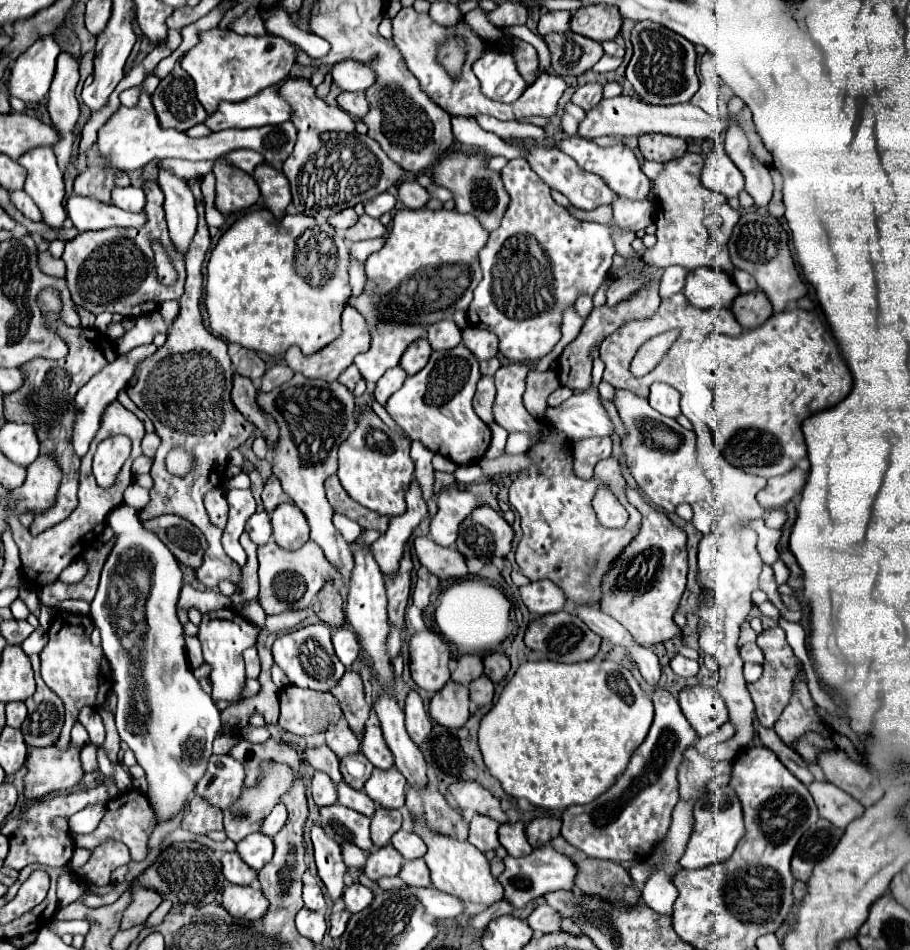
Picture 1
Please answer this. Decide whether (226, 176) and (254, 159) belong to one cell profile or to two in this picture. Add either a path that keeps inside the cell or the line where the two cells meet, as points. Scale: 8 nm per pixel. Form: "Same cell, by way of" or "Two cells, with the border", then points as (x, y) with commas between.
Two cells, with the border (224, 158), (224, 160), (230, 162), (231, 165), (239, 167), (239, 169), (242, 169), (245, 173), (252, 175)

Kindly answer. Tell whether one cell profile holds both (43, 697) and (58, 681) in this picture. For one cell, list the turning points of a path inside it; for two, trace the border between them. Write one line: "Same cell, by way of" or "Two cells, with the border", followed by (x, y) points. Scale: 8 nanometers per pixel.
Two cells, with the border (40, 654), (40, 672), (42, 678), (45, 680), (47, 687), (50, 687), (61, 698), (61, 701), (63, 701), (65, 708), (64, 725), (56, 745)

